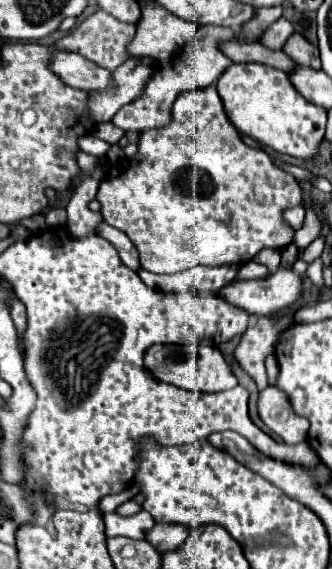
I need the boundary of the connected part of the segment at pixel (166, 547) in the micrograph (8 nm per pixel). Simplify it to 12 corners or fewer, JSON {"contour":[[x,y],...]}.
{"contour":[[155,525],[147,541],[159,551],[169,553],[183,545],[187,527]]}

